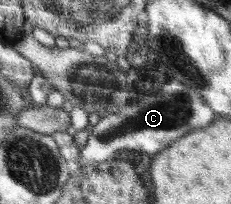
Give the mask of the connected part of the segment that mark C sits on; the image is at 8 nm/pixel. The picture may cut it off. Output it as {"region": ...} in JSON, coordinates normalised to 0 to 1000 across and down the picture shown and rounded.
{"region":[[[758,392],[723,412],[714,441],[688,441],[662,471],[610,480],[584,510],[550,505],[515,525],[506,554],[442,569],[394,632],[372,711],[346,725],[346,775],[320,789],[320,819],[450,794],[481,755],[519,735],[593,735],[662,765],[732,725],[784,667],[905,618],[931,578],[926,534],[853,441]]]}

